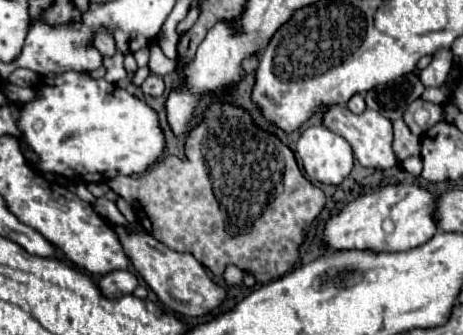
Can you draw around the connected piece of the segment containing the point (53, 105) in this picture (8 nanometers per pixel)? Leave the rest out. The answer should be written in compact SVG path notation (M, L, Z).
M64 72L56 78L42 78L38 98L24 104L20 112L18 128L22 130L28 148L40 156L38 166L42 172L62 174L80 184L102 182L114 176L142 174L162 156L166 148L166 138L160 128L156 110L120 86L114 86L104 78L92 80L84 72Z

